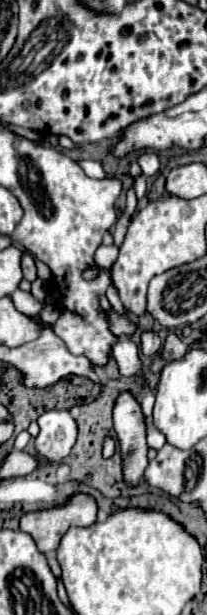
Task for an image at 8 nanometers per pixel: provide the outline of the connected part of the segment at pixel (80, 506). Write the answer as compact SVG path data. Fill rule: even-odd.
M74 494L66 506L42 512L28 512L20 520L20 530L30 534L40 552L56 550L64 532L72 526L92 526L96 522L96 500L86 494Z

